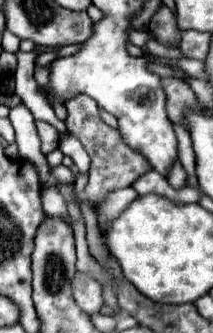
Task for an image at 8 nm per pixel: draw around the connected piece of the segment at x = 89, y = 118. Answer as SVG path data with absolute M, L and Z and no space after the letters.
M78 94L74 98L70 98L70 102L64 102L66 110L68 110L68 118L66 118L66 128L68 132L82 142L82 146L86 148L88 156L92 158L90 164L90 180L86 186L86 196L92 202L92 206L96 206L98 202L102 202L102 198L106 196L106 192L110 190L118 190L118 188L126 188L132 186L134 178L142 176L146 170L150 170L150 164L146 162L146 158L142 158L142 154L130 150L120 134L110 128L108 124L104 124L98 116L98 106L92 98L88 98L86 94Z

